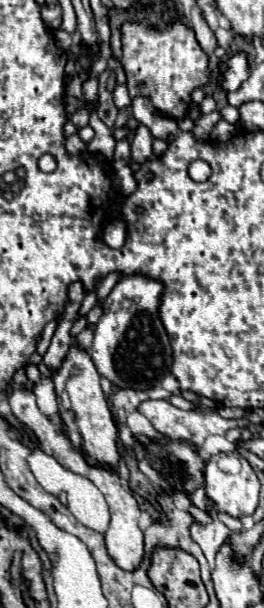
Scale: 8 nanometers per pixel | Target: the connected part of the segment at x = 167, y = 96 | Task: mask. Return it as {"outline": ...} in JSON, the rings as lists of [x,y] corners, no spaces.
{"outline":[[[176,21],[166,31],[154,31],[140,23],[124,23],[122,45],[124,45],[122,67],[126,71],[128,79],[126,85],[130,97],[148,95],[158,113],[168,115],[170,119],[186,117],[190,109],[192,89],[202,87],[210,77],[208,57],[200,49],[194,31],[180,21]]]}

